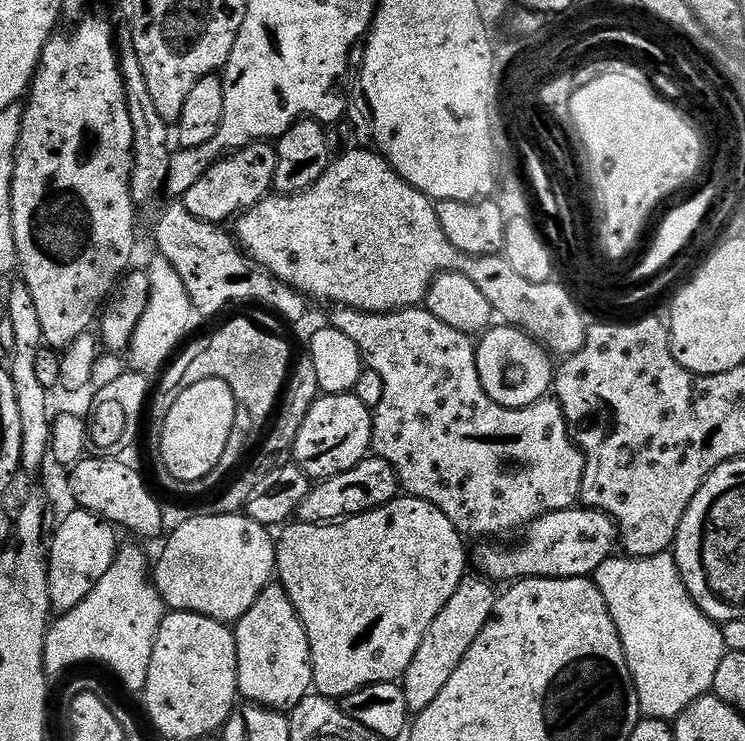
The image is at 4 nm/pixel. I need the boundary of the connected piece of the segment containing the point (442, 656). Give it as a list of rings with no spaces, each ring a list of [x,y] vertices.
[[[465,575],[463,582],[454,590],[454,598],[442,606],[442,614],[430,622],[430,630],[426,630],[426,638],[422,638],[422,646],[414,654],[414,662],[404,671],[402,687],[406,696],[409,713],[419,714],[438,698],[438,693],[450,682],[454,670],[458,670],[458,662],[466,658],[466,650],[474,646],[474,638],[482,634],[482,630],[492,619],[492,611],[496,605],[497,589],[489,581],[477,575]]]

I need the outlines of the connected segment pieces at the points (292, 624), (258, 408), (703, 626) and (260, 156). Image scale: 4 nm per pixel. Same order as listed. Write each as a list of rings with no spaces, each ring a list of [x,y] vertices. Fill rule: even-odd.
[[[278,582],[268,583],[257,601],[234,624],[238,646],[239,695],[249,705],[281,714],[298,706],[313,691],[312,655],[306,630]]]
[[[232,320],[229,324],[221,326],[217,332],[189,343],[175,357],[177,362],[188,362],[192,358],[192,374],[196,374],[194,382],[202,382],[210,378],[218,378],[230,386],[237,405],[250,410],[250,418],[254,422],[265,422],[273,419],[274,413],[282,399],[282,393],[287,385],[290,369],[294,363],[292,348],[284,341],[284,336],[277,334],[274,339],[268,340],[266,334],[262,336],[262,326],[254,330],[257,321]],[[246,366],[254,372],[246,374]]]
[[[671,551],[660,552],[656,556],[616,559],[610,558],[598,566],[594,573],[594,583],[620,635],[628,663],[628,675],[632,677],[632,687],[636,690],[640,711],[649,720],[675,721],[693,702],[712,692],[714,674],[718,674],[718,666],[726,651],[720,633],[721,625],[709,619],[688,599],[676,566],[676,557]]]
[[[261,142],[240,148],[210,166],[210,170],[206,170],[206,174],[202,174],[202,178],[198,178],[198,182],[194,182],[190,190],[186,190],[182,198],[184,209],[195,220],[223,225],[223,220],[231,221],[239,217],[241,212],[247,212],[273,191],[275,169],[276,149],[271,143]]]

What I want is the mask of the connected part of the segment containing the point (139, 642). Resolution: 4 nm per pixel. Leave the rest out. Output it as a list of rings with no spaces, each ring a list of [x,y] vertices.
[[[121,547],[116,553],[114,562],[106,574],[102,574],[102,582],[86,594],[86,598],[74,610],[63,613],[60,620],[51,625],[44,637],[44,671],[49,677],[56,678],[59,672],[72,668],[75,664],[105,664],[118,679],[124,683],[128,692],[143,693],[146,678],[150,670],[150,658],[154,654],[154,642],[158,630],[166,615],[166,605],[150,579],[150,560],[144,557],[140,548]]]

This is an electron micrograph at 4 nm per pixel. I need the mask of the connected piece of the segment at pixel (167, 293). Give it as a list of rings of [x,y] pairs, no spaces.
[[[159,254],[153,255],[153,260],[146,265],[146,271],[150,282],[146,310],[126,349],[126,357],[132,363],[129,364],[131,371],[139,374],[159,373],[173,359],[174,353],[185,343],[184,335],[191,330],[192,316],[194,317],[186,288],[182,286],[182,280],[178,278],[178,274],[174,274],[174,268],[170,266],[170,262],[166,262],[166,258]]]

